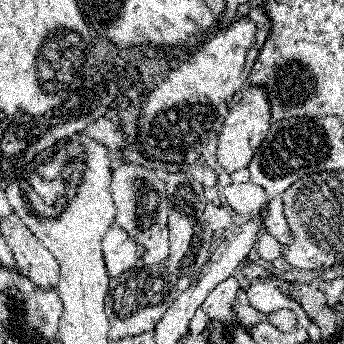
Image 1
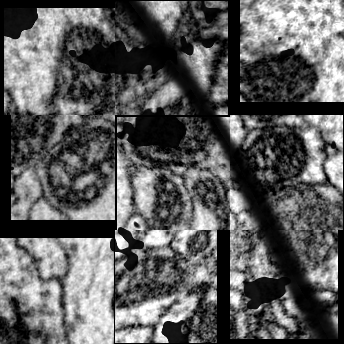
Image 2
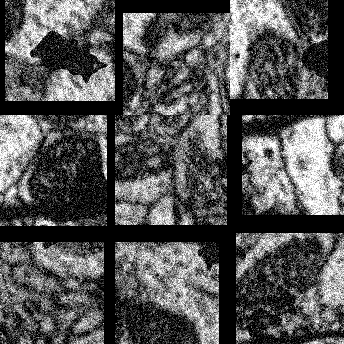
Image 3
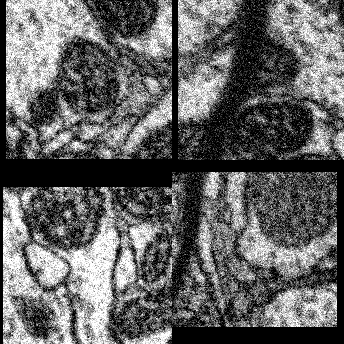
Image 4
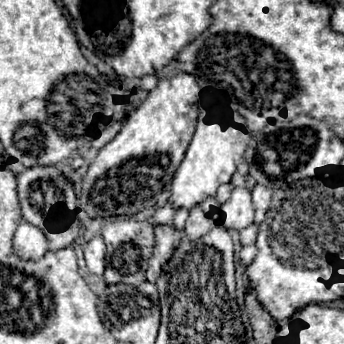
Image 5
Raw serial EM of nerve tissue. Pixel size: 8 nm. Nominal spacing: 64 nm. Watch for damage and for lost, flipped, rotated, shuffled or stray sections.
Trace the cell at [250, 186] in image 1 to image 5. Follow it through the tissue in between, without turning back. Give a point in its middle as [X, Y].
[237, 215]

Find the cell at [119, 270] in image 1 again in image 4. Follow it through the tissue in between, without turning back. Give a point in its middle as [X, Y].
[125, 273]

